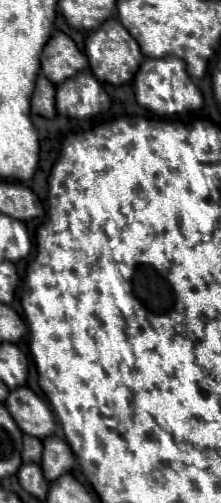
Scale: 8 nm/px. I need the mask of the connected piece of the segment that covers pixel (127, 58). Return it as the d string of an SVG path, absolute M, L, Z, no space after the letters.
M118 19L104 21L100 29L92 31L86 37L86 57L90 61L90 69L92 69L94 77L98 81L110 83L110 85L124 85L130 79L134 79L134 75L136 75L136 71L144 59L136 39L122 27L122 23Z

